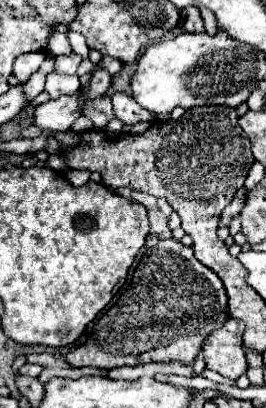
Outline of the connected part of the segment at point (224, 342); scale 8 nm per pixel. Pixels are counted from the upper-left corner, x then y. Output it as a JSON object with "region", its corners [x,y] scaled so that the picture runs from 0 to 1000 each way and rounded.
{"region":[[[872,777],[820,811],[805,811],[759,850],[774,900],[872,934],[917,919],[932,890],[910,850],[910,816],[917,792]]]}

